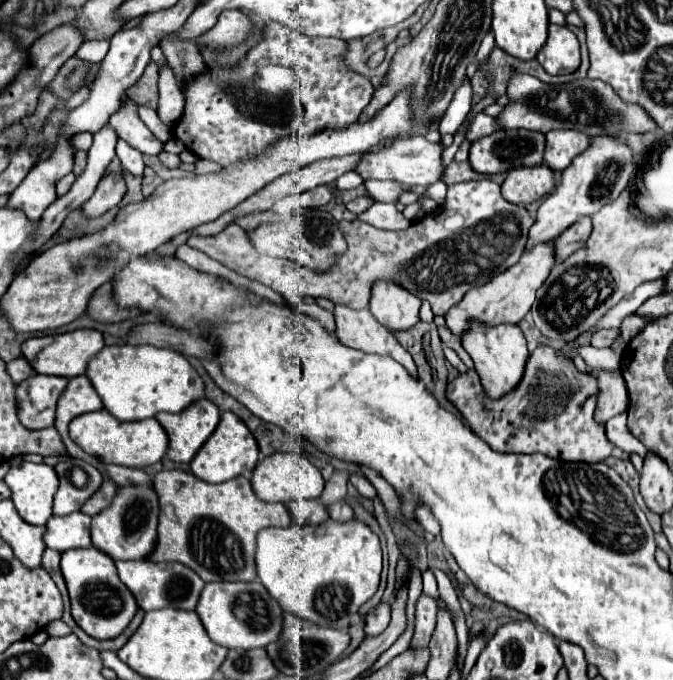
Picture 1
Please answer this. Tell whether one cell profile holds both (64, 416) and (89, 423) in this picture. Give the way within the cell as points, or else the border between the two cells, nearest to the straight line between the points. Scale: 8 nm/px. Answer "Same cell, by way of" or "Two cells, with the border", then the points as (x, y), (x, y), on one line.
Two cells, with the border (103, 409), (75, 417), (68, 426), (68, 432), (71, 439), (86, 454), (99, 458), (105, 463)

